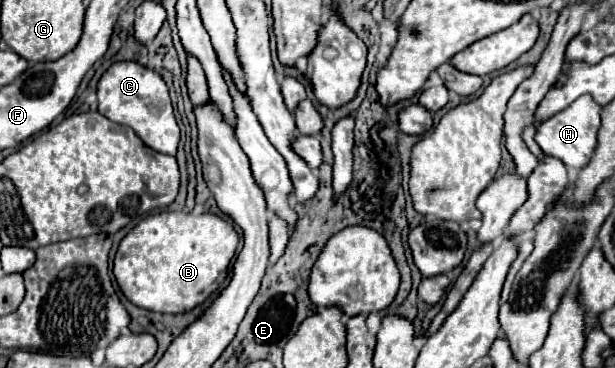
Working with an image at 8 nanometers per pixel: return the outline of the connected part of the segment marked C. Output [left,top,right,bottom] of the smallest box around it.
[96,61,180,155]

